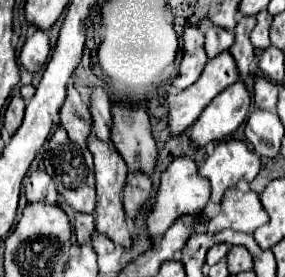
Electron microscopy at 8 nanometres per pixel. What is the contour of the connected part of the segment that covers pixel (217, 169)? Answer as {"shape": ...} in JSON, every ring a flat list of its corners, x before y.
{"shape":[[222,140,214,152,200,166,200,174,212,184,212,202,220,202,226,188,236,186,238,180,252,182,262,168,260,158,244,140]]}

